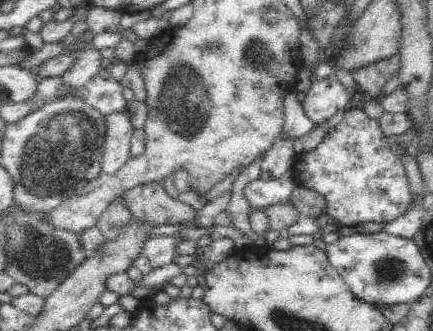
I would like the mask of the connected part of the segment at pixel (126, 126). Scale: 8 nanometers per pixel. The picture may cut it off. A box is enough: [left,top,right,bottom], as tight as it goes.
[101,112,135,174]

